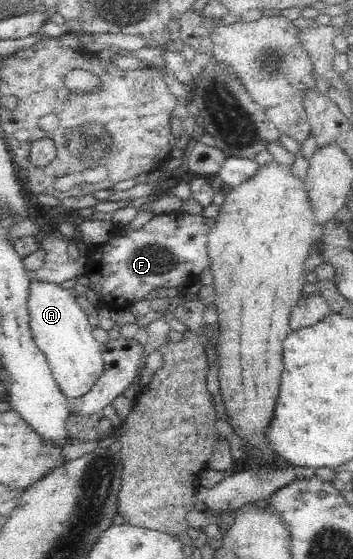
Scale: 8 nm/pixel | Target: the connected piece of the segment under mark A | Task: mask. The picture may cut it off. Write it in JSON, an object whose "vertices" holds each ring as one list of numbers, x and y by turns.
{"vertices":[[40,280,29,283,27,306,35,344,46,356,62,393,69,399,84,395,104,371,101,343,96,341,86,313,69,289,59,283]]}

